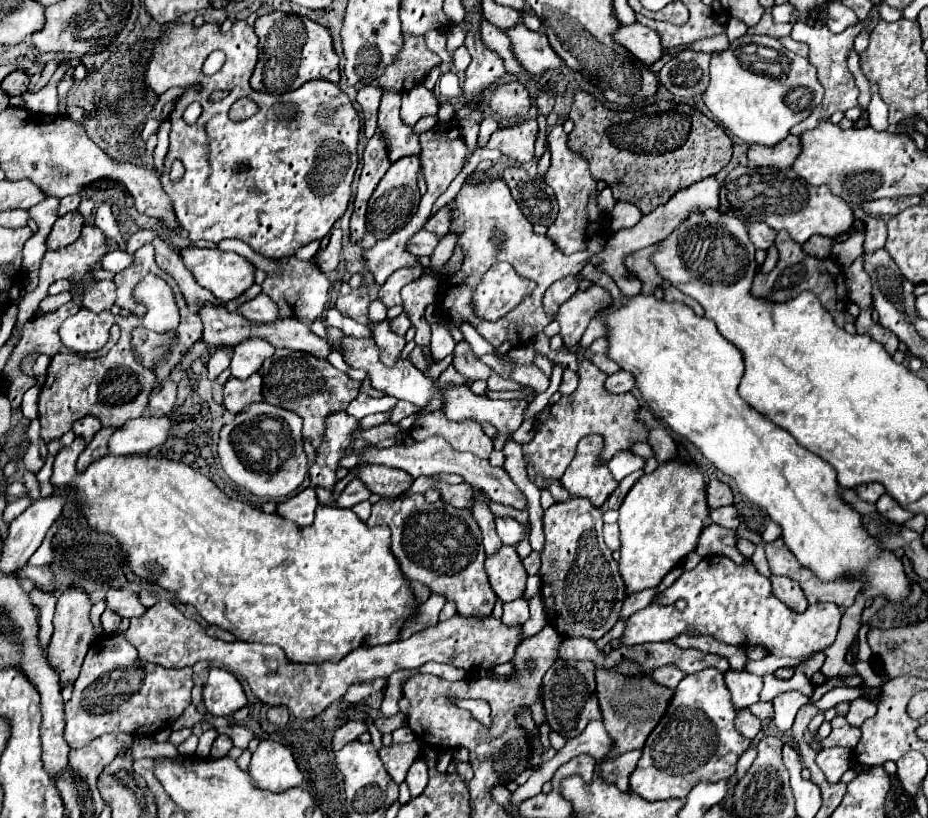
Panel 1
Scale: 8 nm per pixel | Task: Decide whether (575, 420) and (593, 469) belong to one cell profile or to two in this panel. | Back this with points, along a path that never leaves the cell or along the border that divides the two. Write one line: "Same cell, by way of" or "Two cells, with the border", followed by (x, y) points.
Two cells, with the border (560, 479), (565, 473), (567, 466), (573, 461), (581, 438), (588, 435), (601, 435), (604, 438), (605, 447), (599, 457), (599, 462), (607, 464)

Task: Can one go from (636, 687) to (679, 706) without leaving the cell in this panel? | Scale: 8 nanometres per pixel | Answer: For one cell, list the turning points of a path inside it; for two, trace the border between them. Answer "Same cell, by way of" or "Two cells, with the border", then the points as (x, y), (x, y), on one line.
Two cells, with the border (642, 749), (653, 728), (656, 728), (657, 724), (661, 721), (666, 707), (673, 697), (674, 690)

